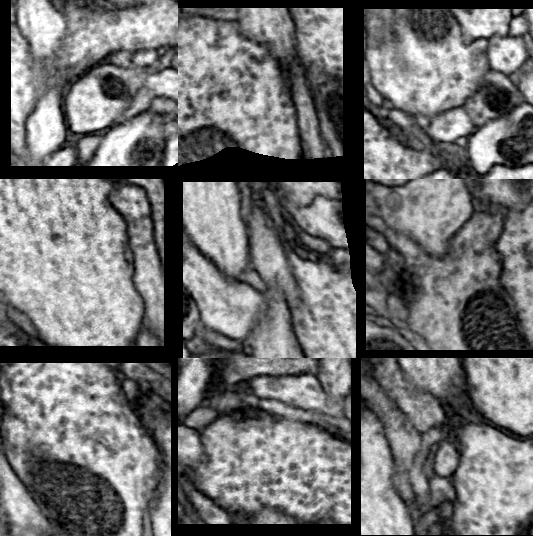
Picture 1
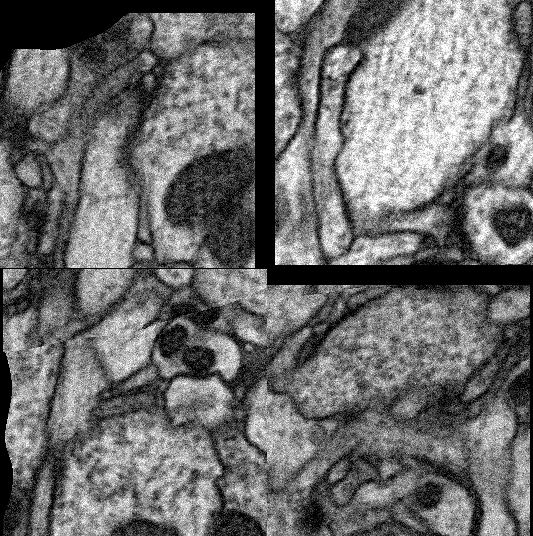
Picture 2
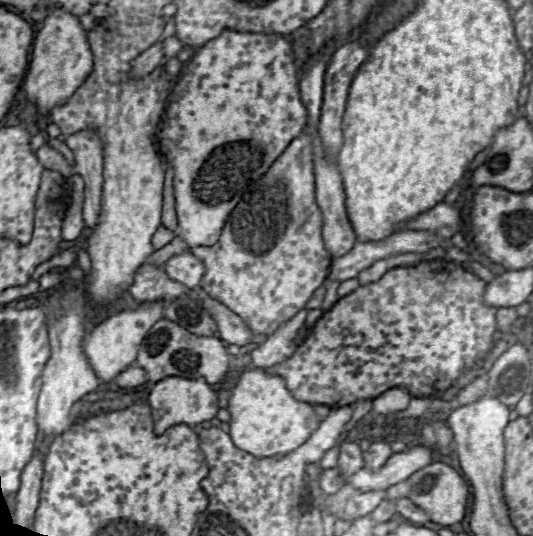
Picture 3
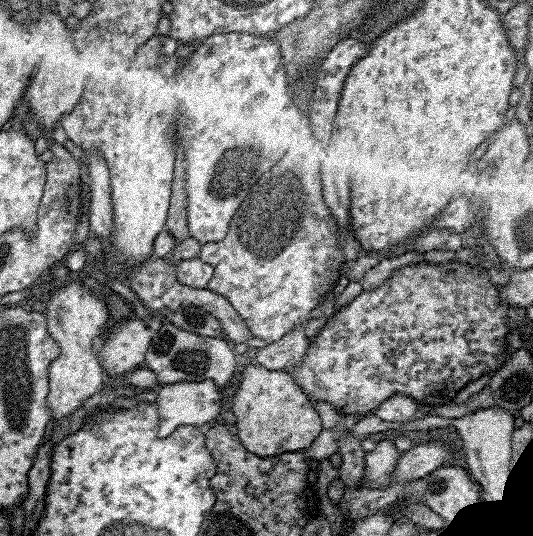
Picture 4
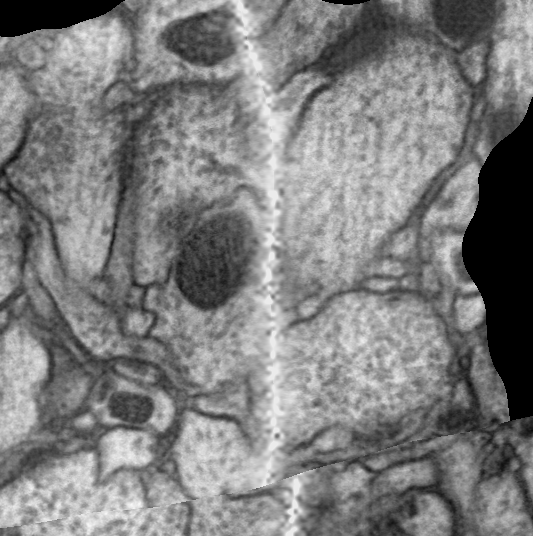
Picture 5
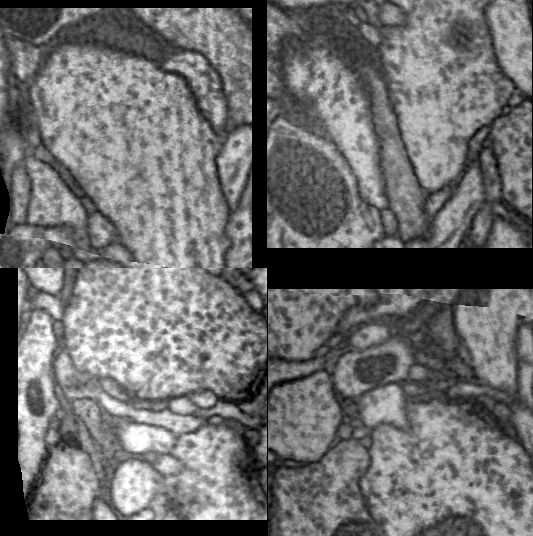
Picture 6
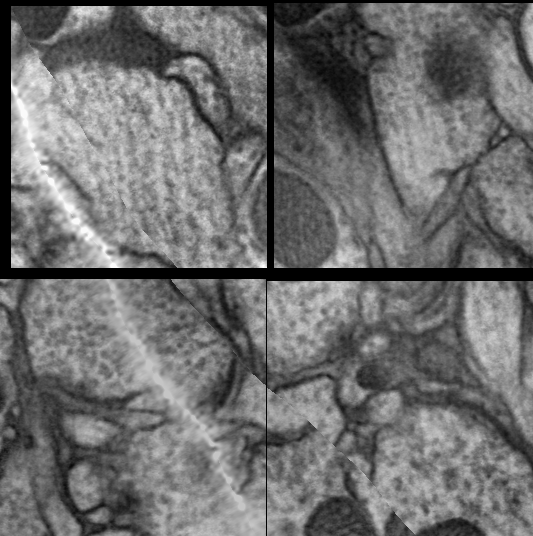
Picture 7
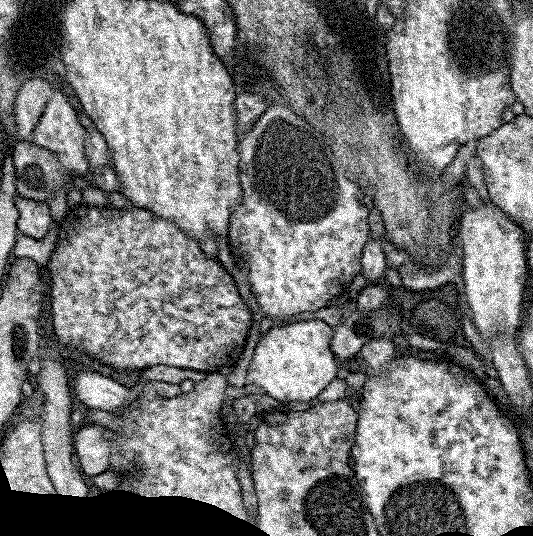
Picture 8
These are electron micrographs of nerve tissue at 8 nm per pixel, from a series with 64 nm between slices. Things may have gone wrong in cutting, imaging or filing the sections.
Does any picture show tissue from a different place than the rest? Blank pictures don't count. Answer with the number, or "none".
none

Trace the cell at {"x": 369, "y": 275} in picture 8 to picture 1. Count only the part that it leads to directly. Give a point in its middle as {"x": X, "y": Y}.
{"x": 506, "y": 54}

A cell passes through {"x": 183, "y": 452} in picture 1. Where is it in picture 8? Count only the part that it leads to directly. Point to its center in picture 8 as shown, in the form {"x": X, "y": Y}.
{"x": 34, "y": 216}

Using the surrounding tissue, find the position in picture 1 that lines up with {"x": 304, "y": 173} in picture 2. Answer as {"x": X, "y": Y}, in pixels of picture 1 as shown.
{"x": 3, "y": 505}

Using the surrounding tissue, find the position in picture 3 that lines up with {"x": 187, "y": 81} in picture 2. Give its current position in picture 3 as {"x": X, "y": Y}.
{"x": 211, "y": 66}

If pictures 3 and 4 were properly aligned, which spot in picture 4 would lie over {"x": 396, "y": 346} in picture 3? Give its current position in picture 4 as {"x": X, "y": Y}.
{"x": 404, "y": 348}

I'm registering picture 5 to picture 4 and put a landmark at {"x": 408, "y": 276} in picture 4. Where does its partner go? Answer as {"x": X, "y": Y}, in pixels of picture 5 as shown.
{"x": 348, "y": 304}

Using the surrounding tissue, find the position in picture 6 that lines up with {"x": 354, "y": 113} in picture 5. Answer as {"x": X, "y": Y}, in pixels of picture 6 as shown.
{"x": 146, "y": 100}

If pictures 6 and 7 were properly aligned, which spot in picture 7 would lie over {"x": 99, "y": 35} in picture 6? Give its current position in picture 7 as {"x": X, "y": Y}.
{"x": 103, "y": 39}

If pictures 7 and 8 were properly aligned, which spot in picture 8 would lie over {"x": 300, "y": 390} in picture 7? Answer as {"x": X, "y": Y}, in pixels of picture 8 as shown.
{"x": 294, "y": 332}

